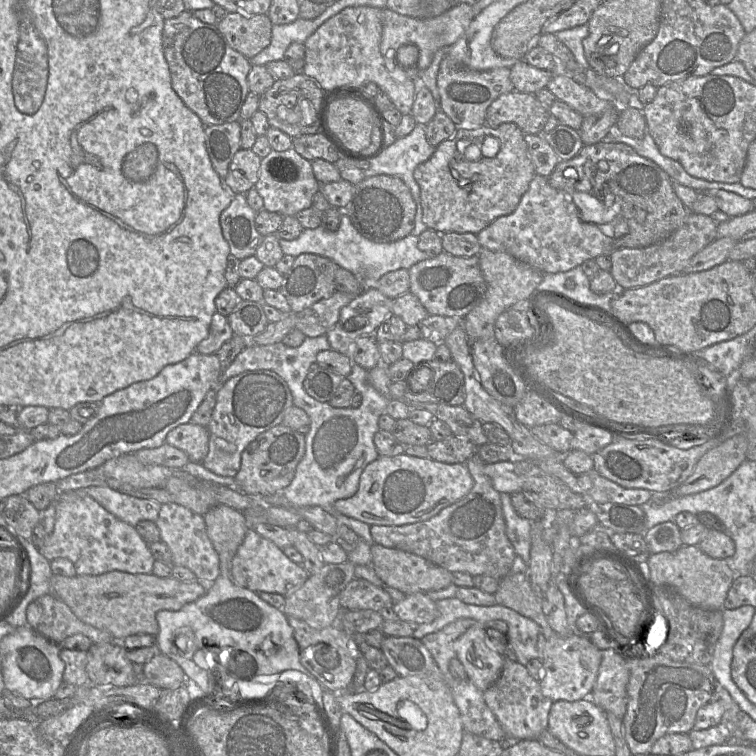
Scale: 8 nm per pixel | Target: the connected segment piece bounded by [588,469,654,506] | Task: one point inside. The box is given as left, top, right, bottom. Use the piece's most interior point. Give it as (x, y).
(603, 490)

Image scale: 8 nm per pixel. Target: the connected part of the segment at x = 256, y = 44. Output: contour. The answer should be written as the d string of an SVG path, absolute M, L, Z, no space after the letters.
M227 13L217 21L217 28L230 47L248 60L270 44L272 26L267 14Z

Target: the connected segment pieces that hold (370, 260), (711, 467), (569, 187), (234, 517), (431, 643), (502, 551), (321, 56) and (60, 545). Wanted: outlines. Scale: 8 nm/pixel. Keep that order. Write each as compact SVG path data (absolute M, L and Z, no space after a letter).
M341 211L340 224L336 231L328 231L321 226L315 229L304 229L298 238L294 240L279 239L279 244L284 255L297 257L303 253L311 253L329 258L364 283L364 290L373 287L377 280L391 271L408 270L414 264L429 258L425 252L418 249L418 237L411 234L387 243L374 242L363 237L343 211Z
M737 434L719 446L709 450L696 464L693 473L670 492L669 497L681 497L713 488L729 477L746 460L748 440L745 434Z
M602 141L584 146L572 159L560 161L548 179L553 188L564 192L591 193L603 182L609 183L610 191L621 202L622 214L628 224L628 233L615 242L614 250L659 243L676 232L690 213L676 195L671 177L652 160L619 142Z
M219 503L203 517L207 535L219 557L220 574L231 580L231 562L249 529L248 523L242 512Z
M461 618L457 619L456 621L446 625L441 630L430 633L426 635L424 638L421 639L424 646L430 651L433 659L435 660L439 670L443 674L444 680L446 684L450 685L450 682L454 682L455 678L451 674L449 670L449 662L452 658L456 657L456 653L454 650L454 642L458 637L460 637L468 628L474 625L483 625L480 624L477 620L470 619L470 618Z
M476 455L469 458L465 464L474 482L472 489L466 496L443 508L428 520L399 526L372 525L370 533L377 544L416 554L451 573L460 571L473 577L487 575L501 579L511 572L516 552L506 535L500 493L494 489L490 478L485 474L485 463Z
M371 6L346 7L336 15L327 19L304 42L305 65L302 73L312 79L322 88L322 92L340 85L360 86L366 82L374 82L385 92L393 105L401 114L412 114L415 93L418 88L416 80L397 81L391 77L384 66L380 53L382 35L381 9Z
M75 492L58 495L53 531L38 551L48 561L56 558L70 560L76 575L96 576L112 571L150 574L155 562L148 544L133 526L116 518L90 496Z

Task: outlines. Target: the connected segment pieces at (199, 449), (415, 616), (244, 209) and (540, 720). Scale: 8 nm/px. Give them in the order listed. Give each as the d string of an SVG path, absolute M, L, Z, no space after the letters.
M188 422L171 430L166 443L183 450L190 461L201 463L209 451L207 427Z
M424 592L406 595L406 597L392 606L398 618L406 622L417 624L430 623L438 616L435 601Z
M236 194L220 215L222 234L230 253L243 260L254 256L264 238L255 228L255 212L247 203L245 194Z
M505 660L502 672L494 684L483 692L484 700L502 726L506 738L521 740L537 740L538 736L548 730L548 717L554 701L543 695L539 681L534 679L526 666L511 660Z

